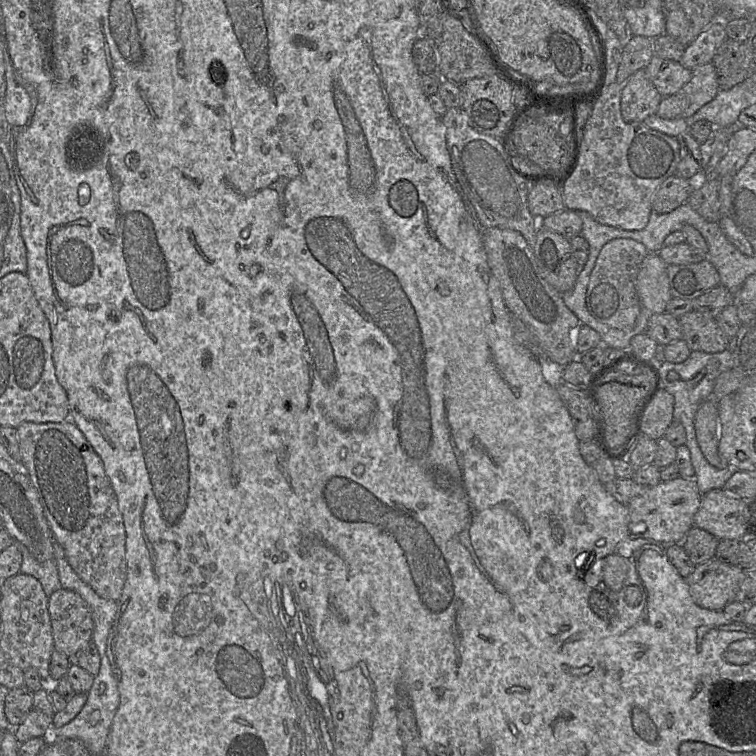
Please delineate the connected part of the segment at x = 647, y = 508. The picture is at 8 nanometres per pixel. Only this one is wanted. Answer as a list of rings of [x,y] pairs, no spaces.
[[[680,476],[674,480],[660,481],[654,486],[645,486],[641,494],[627,503],[630,533],[638,538],[682,543],[693,526],[693,517],[699,508],[701,496],[695,479]]]

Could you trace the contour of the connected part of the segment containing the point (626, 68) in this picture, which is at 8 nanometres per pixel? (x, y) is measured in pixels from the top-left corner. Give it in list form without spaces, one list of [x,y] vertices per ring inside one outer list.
[[[631,36],[623,46],[616,82],[624,84],[634,72],[644,69],[653,55],[653,39],[645,36]]]

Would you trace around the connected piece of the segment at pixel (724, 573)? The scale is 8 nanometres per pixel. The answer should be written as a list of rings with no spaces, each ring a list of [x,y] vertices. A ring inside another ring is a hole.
[[[715,557],[695,565],[692,573],[685,578],[693,601],[700,607],[710,610],[723,610],[729,602],[735,600],[743,579],[744,570],[738,566],[722,562]]]

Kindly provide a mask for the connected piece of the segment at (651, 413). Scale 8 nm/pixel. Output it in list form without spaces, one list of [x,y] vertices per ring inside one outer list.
[[[661,387],[644,413],[642,433],[655,441],[662,438],[674,419],[673,411],[674,397]]]

